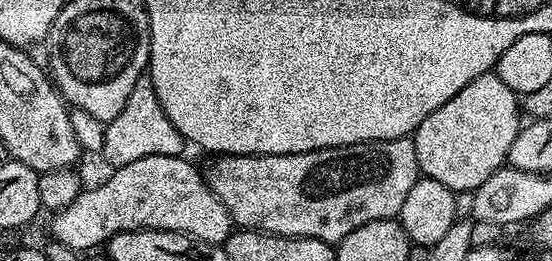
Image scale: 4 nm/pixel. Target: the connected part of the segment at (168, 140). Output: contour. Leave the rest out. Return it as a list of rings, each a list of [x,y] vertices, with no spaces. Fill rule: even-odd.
[[[148,76],[135,80],[135,88],[131,88],[131,96],[127,96],[127,104],[123,104],[119,116],[104,123],[105,135],[101,138],[101,154],[116,168],[134,163],[145,156],[175,157],[186,149],[187,143],[181,133],[171,124],[167,112],[163,112],[163,104],[159,104],[159,96],[155,96],[153,81]]]

